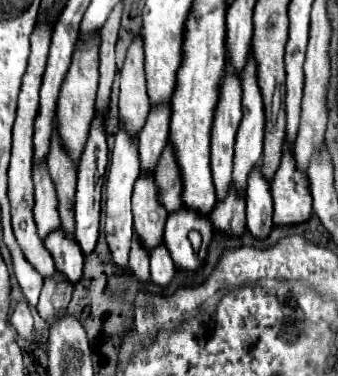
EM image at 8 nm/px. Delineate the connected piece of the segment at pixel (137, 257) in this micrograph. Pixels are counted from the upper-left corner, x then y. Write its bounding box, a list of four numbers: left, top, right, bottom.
[129,237,149,283]

